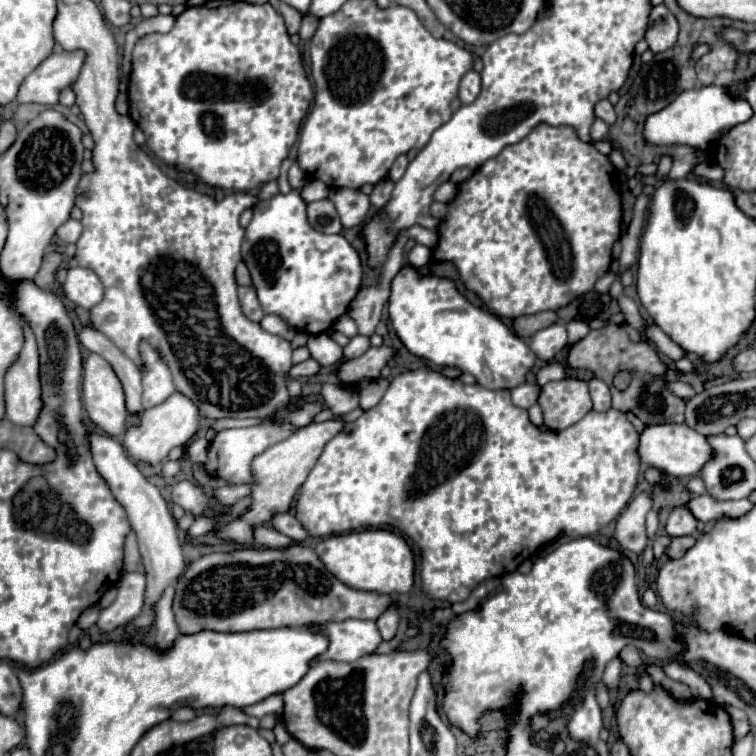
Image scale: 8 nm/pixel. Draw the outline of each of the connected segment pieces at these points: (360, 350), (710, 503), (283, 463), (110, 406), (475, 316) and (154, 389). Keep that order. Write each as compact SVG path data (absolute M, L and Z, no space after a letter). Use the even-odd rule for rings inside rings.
M357 334L357 336L353 336L353 338L349 340L349 344L343 348L343 354L345 354L345 358L357 358L357 356L365 354L367 348L369 348L369 338Z
M709 494L695 496L687 502L687 508L691 510L691 514L701 522L719 520L719 518L725 518L725 516L737 518L737 516L743 516L745 512L749 512L751 506L753 504L747 498L733 500L733 502L721 502L721 500L715 500L713 496L709 496Z
M327 420L327 422L313 422L307 424L305 428L301 428L299 432L295 432L293 436L289 436L283 442L277 442L275 446L271 446L269 450L265 450L261 456L257 456L253 460L253 474L255 474L255 482L253 482L253 504L249 508L249 512L235 520L233 524L225 526L221 530L223 538L231 538L239 544L251 544L253 542L253 526L259 526L263 522L269 522L273 514L277 512L287 512L289 504L293 500L293 496L297 494L297 490L301 488L301 484L305 482L307 474L311 472L311 468L315 466L317 458L321 456L325 444L343 428L343 422L339 420Z
M89 354L89 358L83 364L83 406L91 422L99 426L107 436L117 438L125 434L127 410L125 410L125 394L123 394L121 382L117 380L117 374L113 372L113 368L109 368L109 362L97 354Z
M403 266L391 280L391 294L387 304L391 326L411 354L425 358L435 366L461 368L463 372L473 374L477 378L477 384L485 388L515 388L517 384L525 382L525 374L535 362L533 352L519 336L515 336L515 332L511 332L495 314L477 308L465 296L461 296L455 288L455 282L449 278L441 278L437 274L421 274L421 268Z
M141 340L139 354L143 362L143 408L153 408L175 392L173 378L169 366L147 340Z

